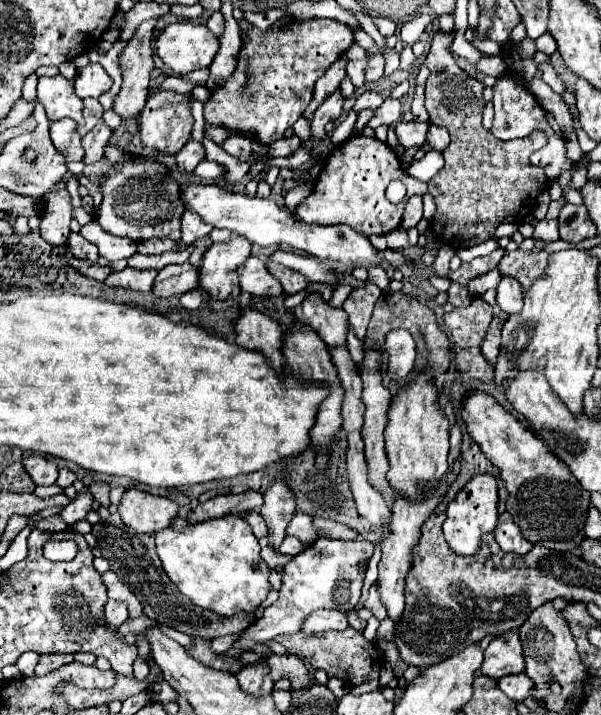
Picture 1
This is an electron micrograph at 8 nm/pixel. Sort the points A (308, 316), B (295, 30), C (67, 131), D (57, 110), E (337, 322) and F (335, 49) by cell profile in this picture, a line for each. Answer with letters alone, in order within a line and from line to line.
A E
B F
C
D

